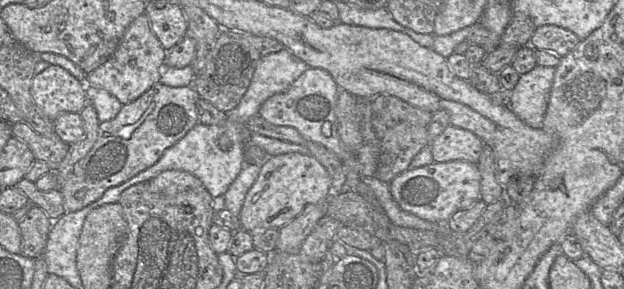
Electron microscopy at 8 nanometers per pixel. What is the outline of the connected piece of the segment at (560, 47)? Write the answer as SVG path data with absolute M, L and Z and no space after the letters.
M542 25L535 29L529 44L535 50L547 50L563 57L580 41L571 30L557 25Z

